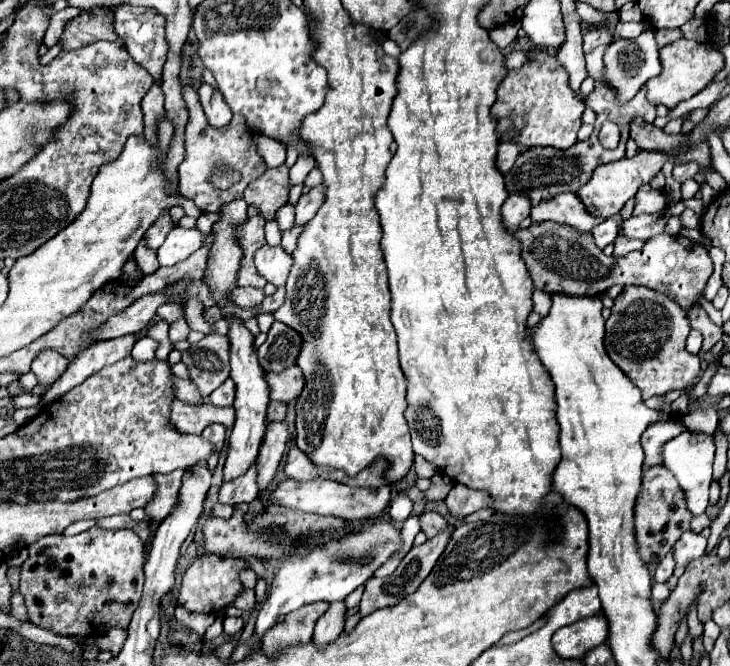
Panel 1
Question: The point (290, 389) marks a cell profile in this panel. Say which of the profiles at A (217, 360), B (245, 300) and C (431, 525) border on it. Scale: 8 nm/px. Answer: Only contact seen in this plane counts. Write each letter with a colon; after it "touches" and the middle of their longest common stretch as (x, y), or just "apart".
A: apart
B: apart
C: apart

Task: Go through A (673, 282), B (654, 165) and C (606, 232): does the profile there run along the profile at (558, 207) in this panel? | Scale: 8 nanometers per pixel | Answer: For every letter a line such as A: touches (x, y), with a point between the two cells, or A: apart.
A: touches (563, 223)
B: touches (584, 207)
C: touches (596, 225)

